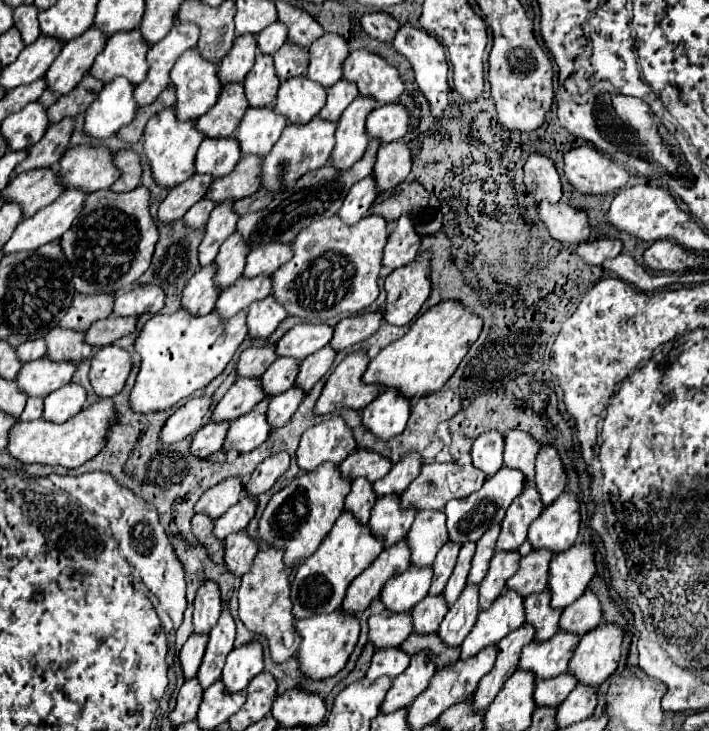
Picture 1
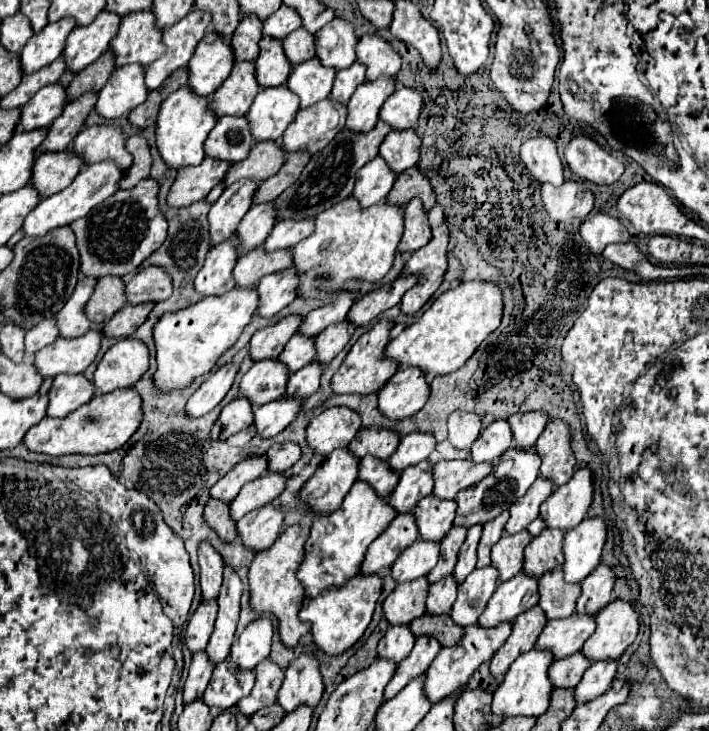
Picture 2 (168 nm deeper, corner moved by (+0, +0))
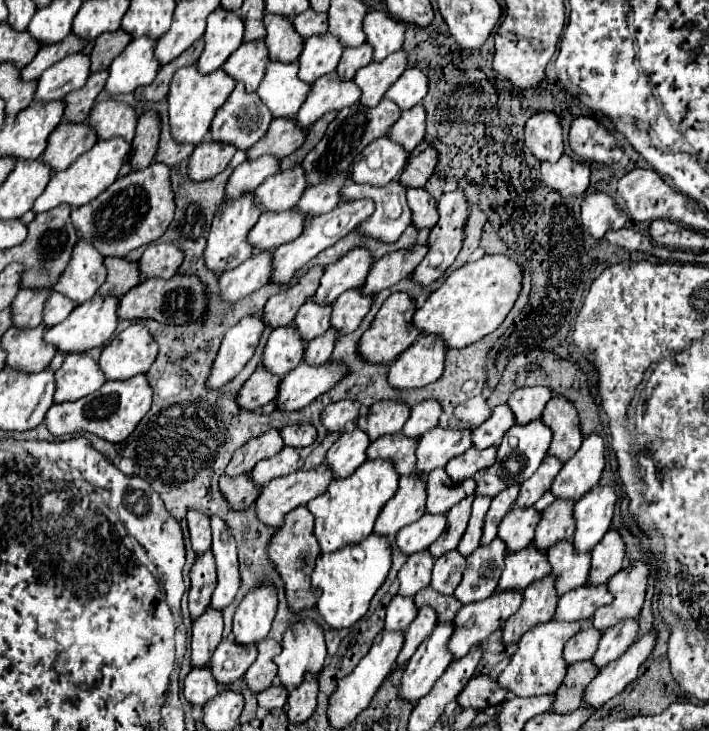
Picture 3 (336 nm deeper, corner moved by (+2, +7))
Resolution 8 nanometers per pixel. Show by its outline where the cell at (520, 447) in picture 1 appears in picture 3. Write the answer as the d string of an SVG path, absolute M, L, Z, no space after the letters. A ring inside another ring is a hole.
M526 387L512 393L508 405L516 417L518 425L528 425L530 421L542 417L546 403L552 399L552 393L546 387Z

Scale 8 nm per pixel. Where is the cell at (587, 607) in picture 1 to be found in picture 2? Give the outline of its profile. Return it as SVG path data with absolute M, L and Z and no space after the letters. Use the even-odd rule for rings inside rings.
M600 562L582 584L582 594L576 602L576 612L580 614L598 614L600 608L604 608L612 600L612 588L614 588L616 574L614 570Z

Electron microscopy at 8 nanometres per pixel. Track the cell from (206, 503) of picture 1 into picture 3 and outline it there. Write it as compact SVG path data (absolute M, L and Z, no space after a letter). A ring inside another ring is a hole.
M270 429L266 431L262 437L256 437L256 439L250 439L246 445L242 445L232 461L228 463L226 467L226 475L228 477L238 477L242 473L250 473L252 467L262 461L262 459L270 459L274 457L280 449L284 447L284 441L280 437L280 433L276 429Z

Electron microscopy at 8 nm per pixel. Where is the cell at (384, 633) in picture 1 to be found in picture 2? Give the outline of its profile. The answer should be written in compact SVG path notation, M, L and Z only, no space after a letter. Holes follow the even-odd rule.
M420 576L416 580L410 580L406 584L398 584L388 598L384 600L384 618L390 624L410 624L414 618L420 618L426 614L426 596L428 596L428 580L426 576Z

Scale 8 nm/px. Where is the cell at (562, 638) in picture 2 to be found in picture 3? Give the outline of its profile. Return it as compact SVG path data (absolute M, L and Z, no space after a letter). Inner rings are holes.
M582 585L566 595L560 597L554 621L588 621L594 611L606 603L612 601L612 595L608 593L606 585Z

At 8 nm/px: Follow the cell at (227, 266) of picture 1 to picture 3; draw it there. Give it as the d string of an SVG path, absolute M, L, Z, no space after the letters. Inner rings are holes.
M298 165L294 169L288 169L284 173L276 173L276 175L268 177L254 191L254 203L262 211L278 211L278 213L282 213L286 209L292 209L298 203L304 189L306 189L304 171Z

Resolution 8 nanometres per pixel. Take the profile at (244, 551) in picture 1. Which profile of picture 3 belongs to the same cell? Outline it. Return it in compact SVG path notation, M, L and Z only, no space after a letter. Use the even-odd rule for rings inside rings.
M326 463L312 471L298 469L296 473L270 481L254 503L258 521L264 521L264 525L278 529L284 523L286 513L300 505L306 505L310 499L324 493L330 481L332 473Z

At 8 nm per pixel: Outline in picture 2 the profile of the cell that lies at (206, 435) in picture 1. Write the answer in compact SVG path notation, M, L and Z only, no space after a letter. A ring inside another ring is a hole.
M238 396L236 400L232 400L222 408L222 414L212 428L212 438L226 440L250 424L252 424L252 404L248 398Z

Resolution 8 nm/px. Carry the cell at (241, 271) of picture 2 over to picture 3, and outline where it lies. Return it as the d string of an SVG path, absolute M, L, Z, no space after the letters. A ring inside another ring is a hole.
M294 209L286 213L262 213L258 223L248 233L248 243L254 251L272 253L278 245L298 239L304 231L304 217Z

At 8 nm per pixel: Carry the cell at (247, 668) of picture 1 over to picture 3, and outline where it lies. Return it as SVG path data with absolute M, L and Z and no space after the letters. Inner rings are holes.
M262 585L250 591L234 613L234 639L240 645L256 645L268 637L272 619L276 615L276 593L272 587Z

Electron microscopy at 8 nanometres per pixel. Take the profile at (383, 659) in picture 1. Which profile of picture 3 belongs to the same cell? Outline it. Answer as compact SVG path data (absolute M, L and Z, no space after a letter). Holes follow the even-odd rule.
M396 595L390 605L386 607L386 631L402 631L410 627L414 621L418 609L414 607L414 601L410 597L400 597Z

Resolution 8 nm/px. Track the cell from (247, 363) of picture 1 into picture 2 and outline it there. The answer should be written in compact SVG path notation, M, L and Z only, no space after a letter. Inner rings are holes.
M286 316L278 320L276 324L270 324L262 330L258 330L250 340L250 356L252 360L264 360L264 358L278 358L278 354L284 350L286 340L290 340L296 330L300 328L304 316Z

